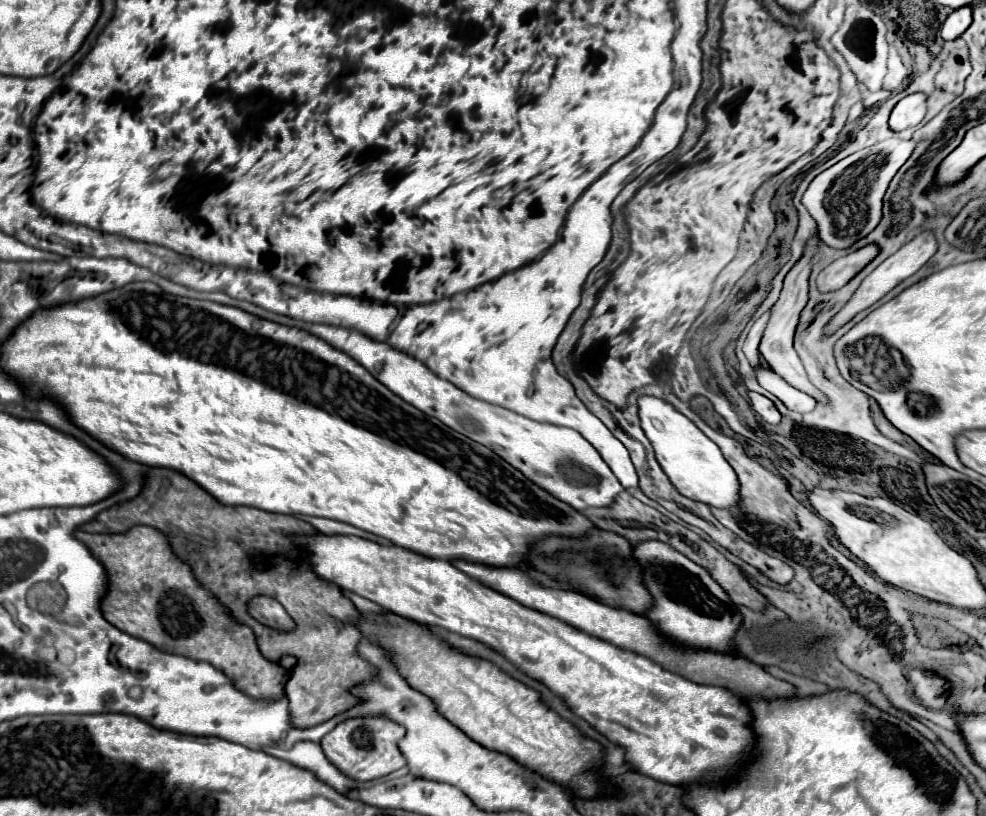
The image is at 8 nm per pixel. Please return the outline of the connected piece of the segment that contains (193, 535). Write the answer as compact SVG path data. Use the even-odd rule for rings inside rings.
M153 468L145 474L145 484L137 498L99 512L93 522L79 528L85 532L117 534L145 522L149 526L157 526L157 522L175 526L171 532L165 532L175 552L189 564L201 586L227 606L233 620L253 628L261 652L269 660L281 660L285 654L297 656L299 662L291 668L285 686L293 728L317 726L357 702L357 698L349 694L349 688L375 674L375 670L355 652L359 632L351 626L351 620L357 618L359 612L335 584L319 580L319 576L307 568L303 554L287 536L315 534L317 530L311 524L259 508L223 506L203 488L187 480L187 476ZM257 594L279 600L297 628L293 632L277 632L255 622L247 614L247 602Z

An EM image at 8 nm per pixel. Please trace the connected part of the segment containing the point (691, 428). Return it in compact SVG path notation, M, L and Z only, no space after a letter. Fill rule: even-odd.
M639 396L639 418L645 436L649 438L655 458L663 472L669 476L673 486L687 498L705 502L717 508L729 508L739 502L737 494L737 476L733 468L723 460L723 454L715 442L711 442L687 416L675 410L673 404L655 398Z

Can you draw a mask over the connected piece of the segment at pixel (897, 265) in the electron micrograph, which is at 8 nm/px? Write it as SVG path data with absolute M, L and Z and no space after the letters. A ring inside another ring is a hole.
M925 230L921 234L917 234L911 242L907 242L903 248L899 248L895 254L891 254L883 264L879 264L863 282L861 282L861 288L853 294L853 300L847 302L847 308L833 320L833 326L839 328L841 324L845 324L847 320L851 320L857 312L865 310L867 306L871 306L873 302L877 302L881 296L885 296L893 286L897 286L901 280L905 280L911 272L917 272L933 254L937 252L937 240L935 240L935 234L931 230Z

